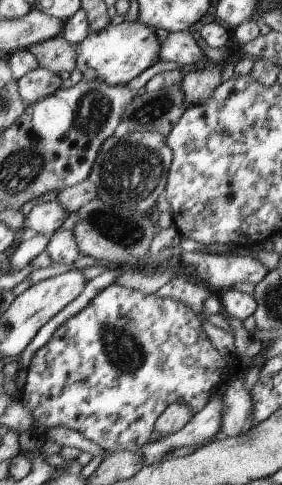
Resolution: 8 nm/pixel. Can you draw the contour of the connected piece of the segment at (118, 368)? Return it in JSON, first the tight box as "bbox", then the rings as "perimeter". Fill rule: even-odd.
{"bbox":[19,284,231,453],"perimeter":[[[114,284],[100,290],[100,292],[89,300],[82,310],[65,320],[52,333],[48,341],[33,353],[30,359],[19,401],[28,410],[28,414],[32,414],[34,431],[37,428],[44,428],[46,430],[46,428],[60,428],[62,426],[62,428],[68,428],[68,430],[78,432],[80,436],[83,436],[86,440],[92,442],[92,444],[100,446],[102,450],[106,450],[108,453],[122,451],[136,452],[148,441],[150,432],[153,430],[154,422],[156,422],[161,412],[169,404],[172,404],[172,402],[182,402],[182,404],[186,404],[190,408],[190,412],[196,414],[209,401],[210,390],[224,379],[226,361],[231,361],[222,358],[218,354],[216,348],[212,346],[208,336],[204,333],[200,325],[199,318],[192,310],[174,299],[160,297],[156,294],[142,294],[137,290],[122,288]]]}

